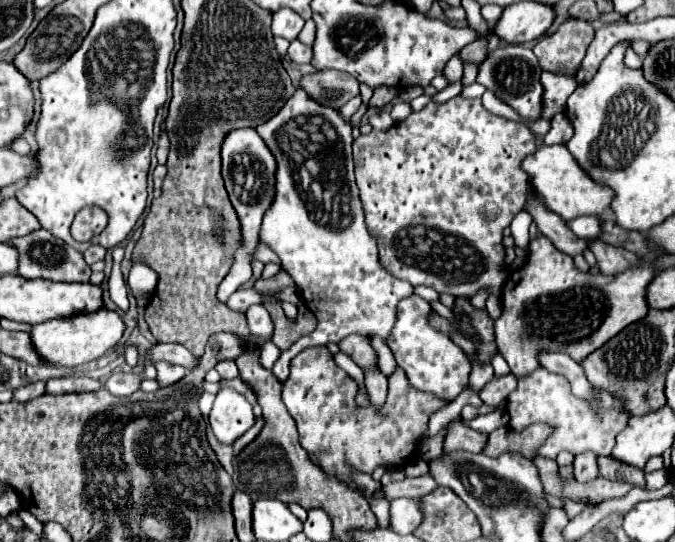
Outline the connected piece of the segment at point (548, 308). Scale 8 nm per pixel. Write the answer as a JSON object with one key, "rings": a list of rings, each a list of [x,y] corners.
{"rings":[[[538,236],[530,242],[530,260],[524,268],[512,272],[508,276],[508,282],[502,290],[502,316],[494,322],[494,342],[498,352],[504,356],[504,360],[510,366],[510,372],[514,376],[524,376],[538,368],[538,354],[536,350],[552,350],[552,352],[564,352],[576,362],[584,360],[590,352],[606,344],[610,338],[614,338],[618,332],[622,332],[632,322],[638,322],[640,318],[646,318],[648,314],[648,302],[646,302],[646,288],[650,286],[652,278],[658,274],[658,266],[650,260],[640,260],[636,266],[630,266],[622,274],[606,276],[598,270],[580,272],[572,256],[562,254],[552,246],[552,242],[544,236]]]}

